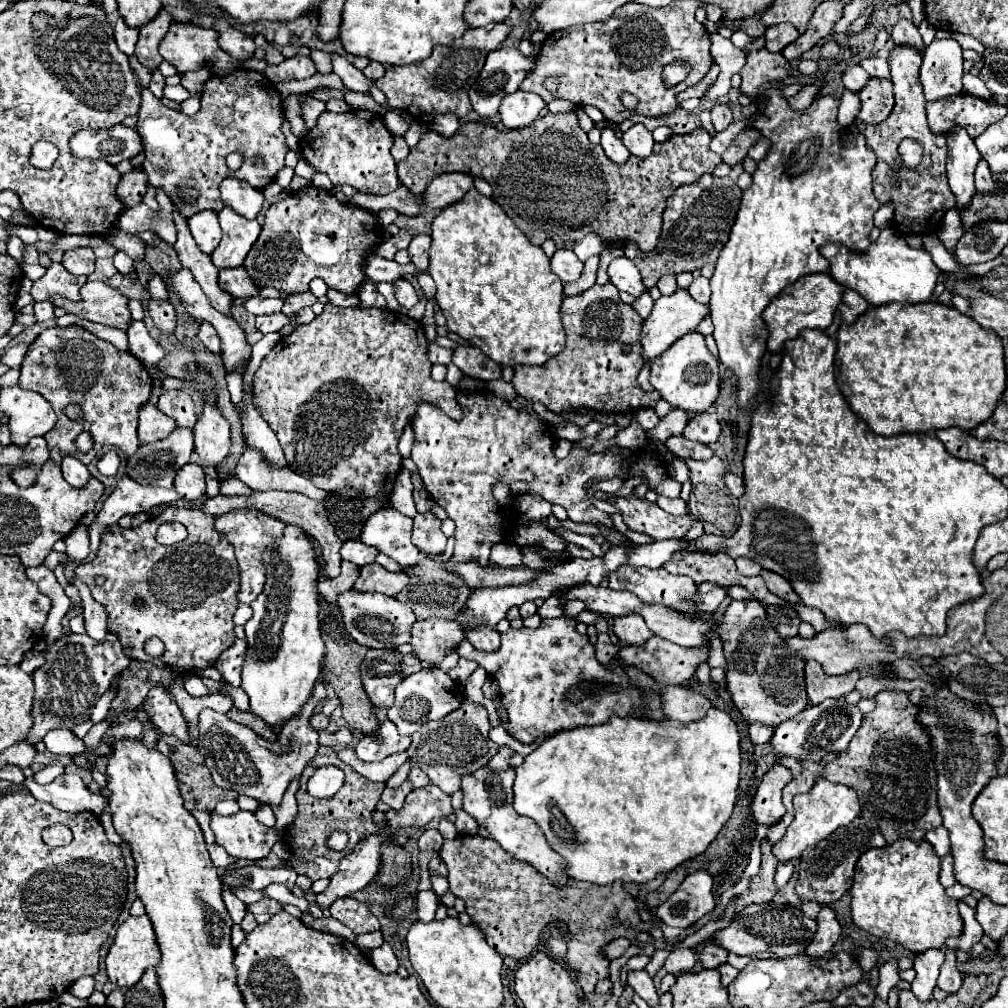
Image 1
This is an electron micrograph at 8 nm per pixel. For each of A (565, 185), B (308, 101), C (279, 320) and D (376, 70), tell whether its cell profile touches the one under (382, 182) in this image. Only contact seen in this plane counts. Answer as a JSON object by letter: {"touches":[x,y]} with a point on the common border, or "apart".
{"A":{"touches":[397,173]},"B":{"touches":[316,121]},"C":"apart","D":"apart"}

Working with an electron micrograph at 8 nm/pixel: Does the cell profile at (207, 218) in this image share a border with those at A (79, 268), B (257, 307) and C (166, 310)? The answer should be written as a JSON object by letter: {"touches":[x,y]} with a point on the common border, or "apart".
{"A":"apart","B":"apart","C":"apart"}

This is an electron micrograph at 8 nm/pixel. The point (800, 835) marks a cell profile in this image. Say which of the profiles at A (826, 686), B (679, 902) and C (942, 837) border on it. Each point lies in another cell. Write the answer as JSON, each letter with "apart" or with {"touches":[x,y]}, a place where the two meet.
{"A":"apart","B":"apart","C":"apart"}

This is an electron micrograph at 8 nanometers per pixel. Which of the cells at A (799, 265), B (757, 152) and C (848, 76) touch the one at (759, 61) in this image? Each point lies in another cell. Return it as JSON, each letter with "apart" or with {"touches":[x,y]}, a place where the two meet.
{"A":{"touches":[768,85]},"B":"apart","C":"apart"}

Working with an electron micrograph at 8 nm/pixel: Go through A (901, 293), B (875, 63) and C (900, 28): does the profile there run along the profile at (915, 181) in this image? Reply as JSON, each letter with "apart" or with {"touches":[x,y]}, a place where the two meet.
{"A":{"touches":[897,230]},"B":{"touches":[889,68]},"C":{"touches":[909,45]}}

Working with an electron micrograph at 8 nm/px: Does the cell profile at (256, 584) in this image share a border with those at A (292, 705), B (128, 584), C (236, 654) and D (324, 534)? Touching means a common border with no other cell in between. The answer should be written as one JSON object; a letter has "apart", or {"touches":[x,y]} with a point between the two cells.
{"A":{"touches":[265,568]},"B":{"touches":[234,556]},"C":"apart","D":{"touches":[254,509]}}

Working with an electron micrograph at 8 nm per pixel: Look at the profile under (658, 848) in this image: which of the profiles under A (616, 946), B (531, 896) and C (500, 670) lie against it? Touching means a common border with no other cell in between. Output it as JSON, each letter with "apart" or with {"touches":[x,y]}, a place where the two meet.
{"A":"apart","B":{"touches":[595,882]},"C":{"touches":[590,725]}}

